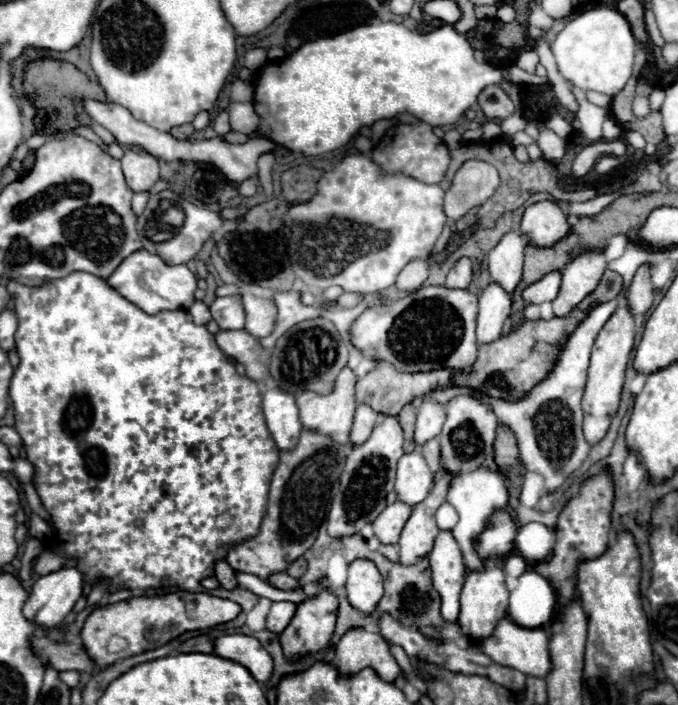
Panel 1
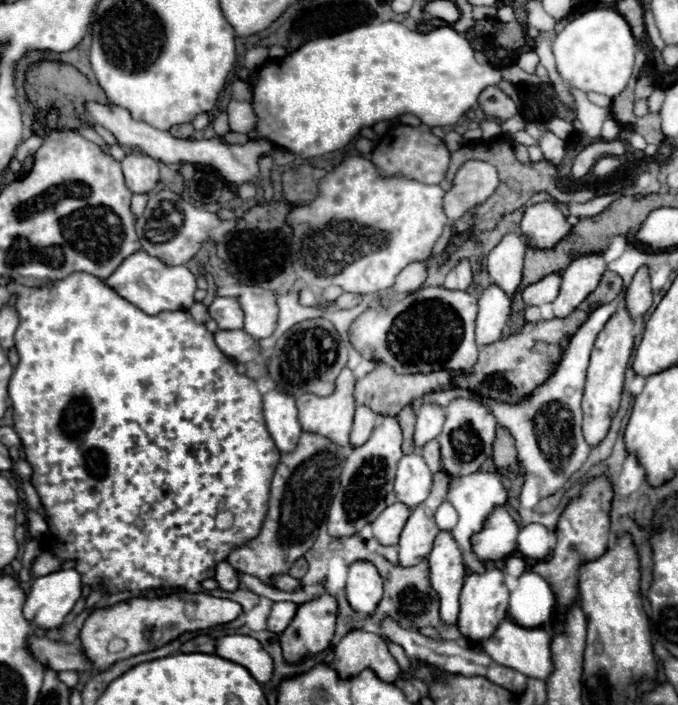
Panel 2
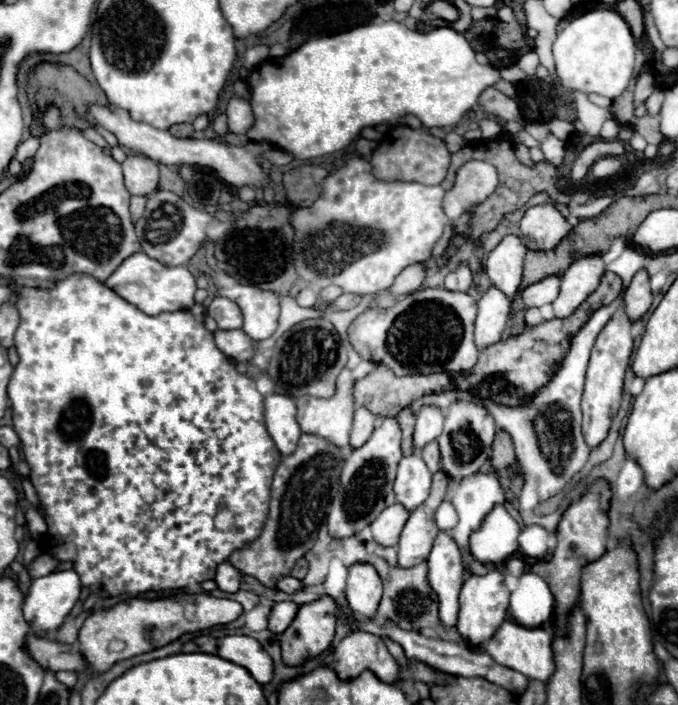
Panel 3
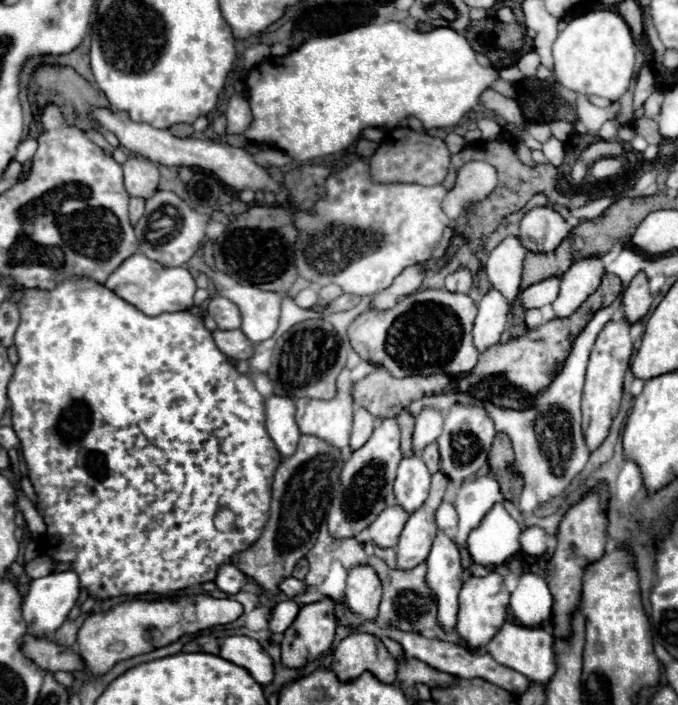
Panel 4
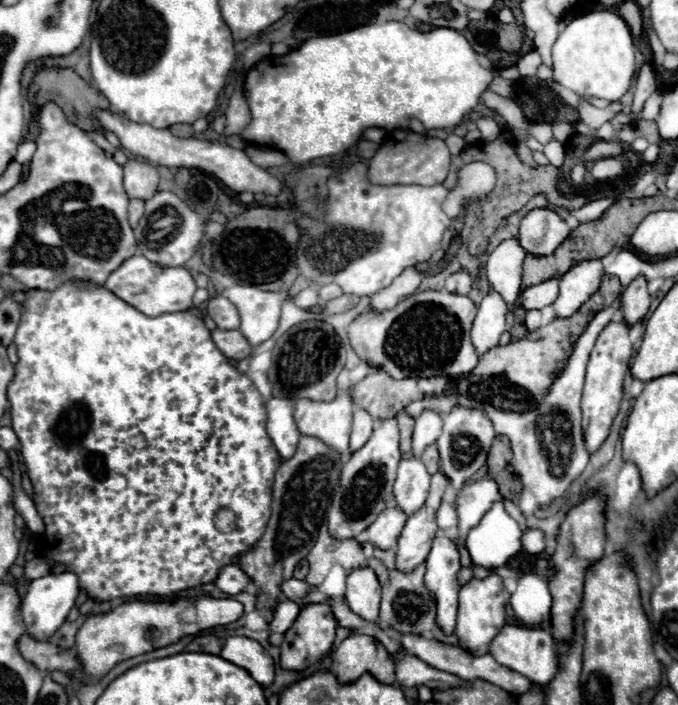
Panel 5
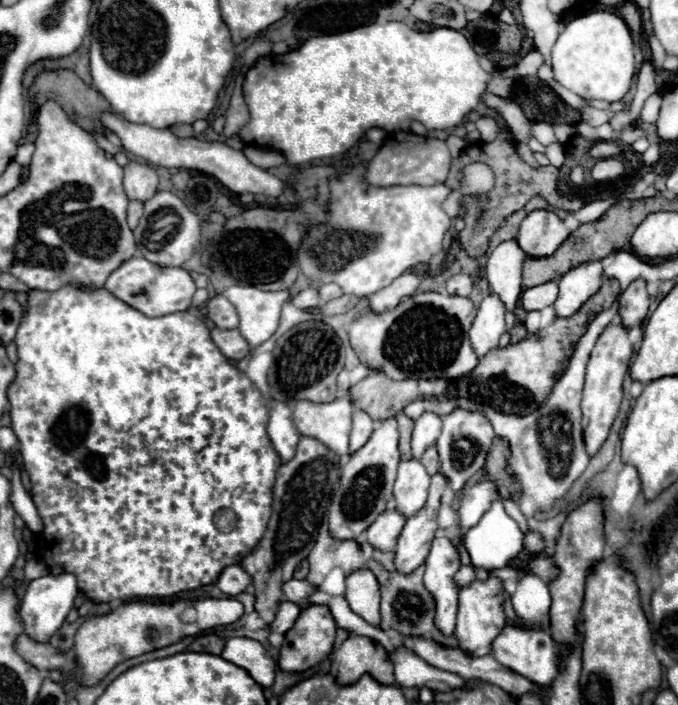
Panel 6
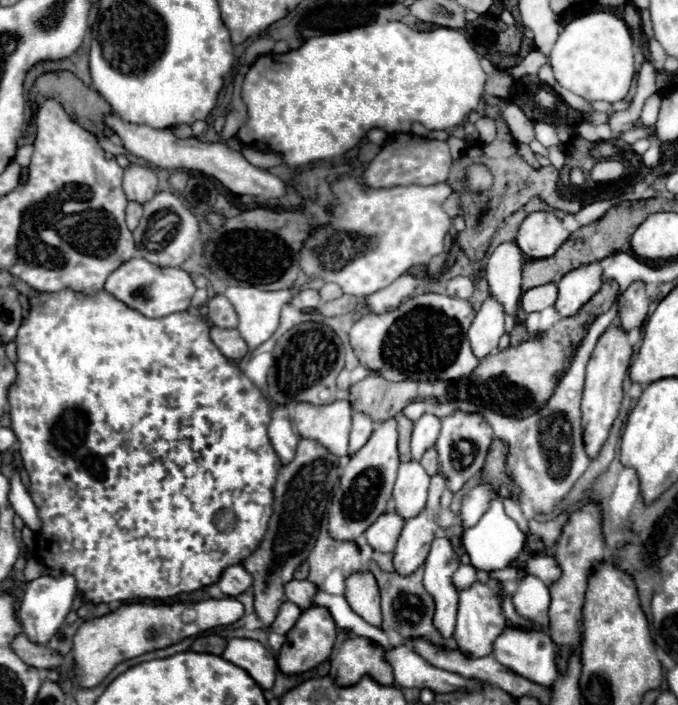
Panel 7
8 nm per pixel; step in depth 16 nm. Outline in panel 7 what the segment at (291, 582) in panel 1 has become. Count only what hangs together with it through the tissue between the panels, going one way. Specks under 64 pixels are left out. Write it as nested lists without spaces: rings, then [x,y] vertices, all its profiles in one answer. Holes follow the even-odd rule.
[[[290,580],[288,584],[284,584],[286,598],[288,598],[290,602],[294,602],[296,606],[300,606],[302,610],[314,606],[312,596],[314,596],[316,590],[318,590],[318,588],[316,588],[312,582],[308,582],[308,580]]]

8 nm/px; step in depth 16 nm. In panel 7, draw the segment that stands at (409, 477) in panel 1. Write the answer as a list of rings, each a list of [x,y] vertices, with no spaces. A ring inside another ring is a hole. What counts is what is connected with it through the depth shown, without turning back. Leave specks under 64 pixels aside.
[[[410,460],[402,462],[398,468],[398,478],[394,484],[394,500],[396,512],[406,520],[416,516],[426,506],[430,476],[422,468],[420,462]]]

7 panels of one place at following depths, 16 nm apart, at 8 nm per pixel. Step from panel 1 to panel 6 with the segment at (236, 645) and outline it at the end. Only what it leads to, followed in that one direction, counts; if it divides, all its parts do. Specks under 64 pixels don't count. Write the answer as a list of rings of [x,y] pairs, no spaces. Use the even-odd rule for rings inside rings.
[[[228,638],[222,650],[222,658],[244,668],[262,688],[272,686],[276,662],[260,642],[252,638]]]

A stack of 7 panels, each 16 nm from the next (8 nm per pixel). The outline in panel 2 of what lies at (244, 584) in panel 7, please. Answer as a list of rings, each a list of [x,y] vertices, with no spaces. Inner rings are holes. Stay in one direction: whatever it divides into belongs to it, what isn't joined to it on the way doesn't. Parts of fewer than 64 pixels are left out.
[[[226,560],[216,564],[216,580],[218,580],[220,588],[228,590],[228,592],[234,592],[240,586],[238,584],[238,572]]]

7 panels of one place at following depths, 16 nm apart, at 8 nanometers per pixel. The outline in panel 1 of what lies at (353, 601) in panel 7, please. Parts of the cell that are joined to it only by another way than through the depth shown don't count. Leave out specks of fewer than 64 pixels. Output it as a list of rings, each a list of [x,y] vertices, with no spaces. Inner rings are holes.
[[[356,558],[350,564],[350,574],[346,580],[346,588],[350,588],[348,598],[352,600],[354,608],[364,614],[370,614],[376,608],[376,604],[380,602],[380,596],[384,594],[382,582],[384,582],[384,578],[380,576],[380,572],[378,572],[376,564],[372,564],[372,560]]]

